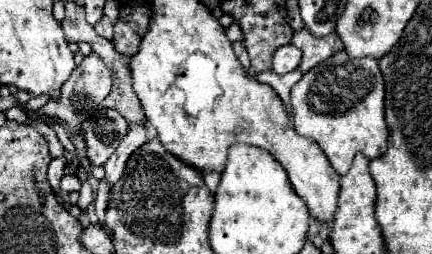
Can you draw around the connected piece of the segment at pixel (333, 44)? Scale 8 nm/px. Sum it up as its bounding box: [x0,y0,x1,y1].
[291,28,343,74]

